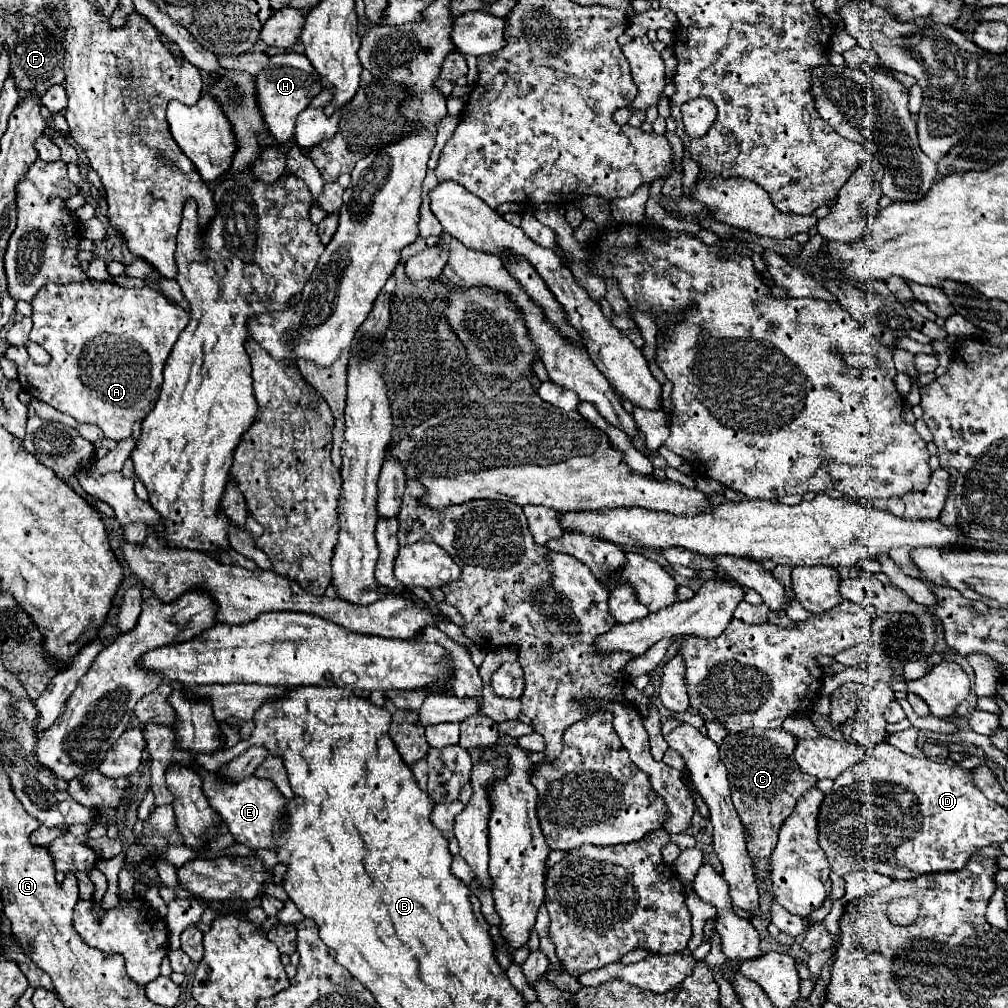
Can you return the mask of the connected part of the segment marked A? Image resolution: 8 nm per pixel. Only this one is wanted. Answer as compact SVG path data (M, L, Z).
M94 279L72 285L44 285L44 289L36 293L32 309L34 327L30 331L30 341L44 347L52 359L48 365L36 365L30 359L26 345L8 347L6 357L18 365L22 389L34 399L44 401L66 415L72 415L78 423L98 425L106 439L120 441L130 437L132 425L142 421L158 401L164 363L174 343L178 341L178 335L190 321L186 311L152 287L126 289Z

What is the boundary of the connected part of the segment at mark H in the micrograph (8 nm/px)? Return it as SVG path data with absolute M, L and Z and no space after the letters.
M288 51L270 57L268 65L254 75L256 103L260 105L260 113L264 123L268 125L268 133L276 137L280 143L288 143L294 133L296 117L308 107L308 103L322 91L320 77L316 77L316 69L302 53Z

